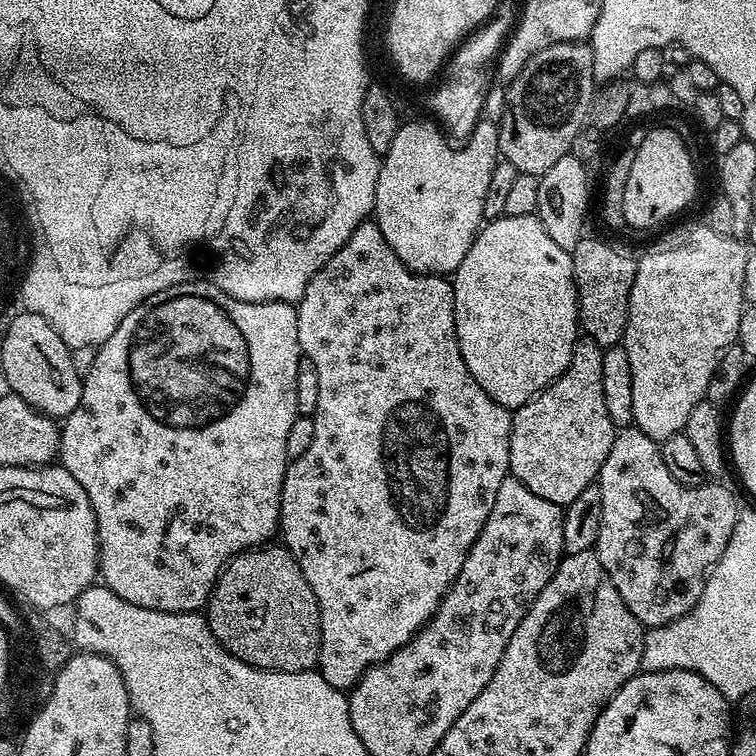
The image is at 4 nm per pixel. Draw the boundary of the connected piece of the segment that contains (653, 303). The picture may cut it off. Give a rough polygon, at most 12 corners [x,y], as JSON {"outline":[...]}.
{"outline":[[702,222],[636,261],[632,424],[684,431],[738,340],[749,249]]}

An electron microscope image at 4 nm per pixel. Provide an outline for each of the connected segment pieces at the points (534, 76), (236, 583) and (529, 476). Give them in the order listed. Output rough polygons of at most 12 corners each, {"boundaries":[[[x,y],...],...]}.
{"boundaries":[[[584,42],[540,48],[507,85],[499,155],[544,176],[592,112]],[[279,543],[212,587],[217,642],[255,668],[320,663],[320,607]],[[604,349],[512,412],[508,471],[566,506],[599,477],[618,431]]]}

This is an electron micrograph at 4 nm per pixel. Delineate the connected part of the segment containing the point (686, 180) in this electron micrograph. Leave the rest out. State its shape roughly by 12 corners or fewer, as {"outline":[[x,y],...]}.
{"outline":[[649,127],[627,175],[629,229],[656,228],[696,196],[688,144]]}

